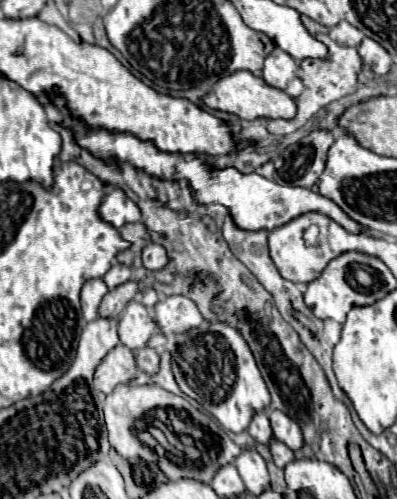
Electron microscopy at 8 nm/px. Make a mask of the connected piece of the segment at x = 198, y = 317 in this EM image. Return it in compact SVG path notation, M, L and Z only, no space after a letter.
M166 296L154 306L154 322L164 336L184 334L202 324L202 314L186 296Z

